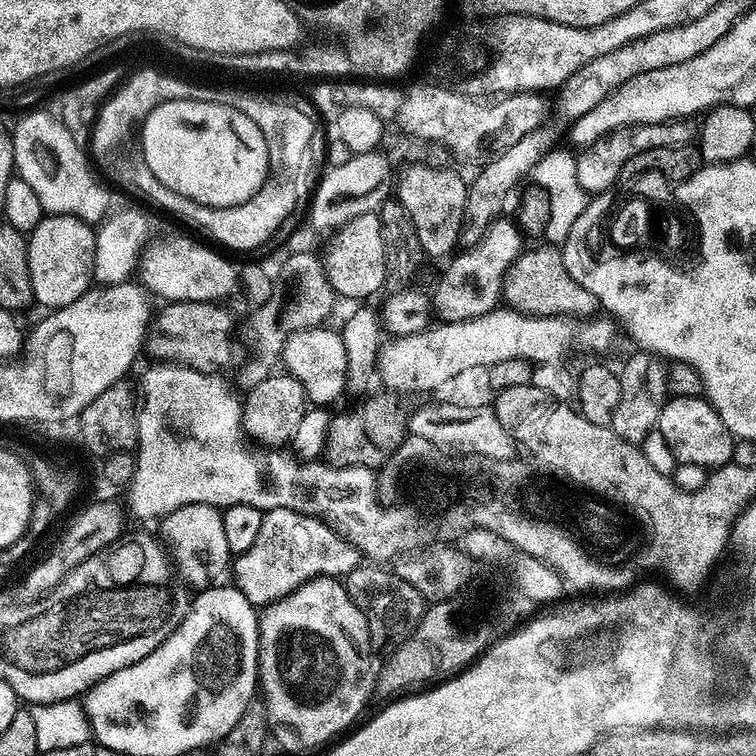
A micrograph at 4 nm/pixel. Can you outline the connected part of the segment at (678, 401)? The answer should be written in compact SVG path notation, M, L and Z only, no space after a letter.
M704 396L668 398L661 410L658 431L662 434L662 438L666 438L666 446L674 450L677 464L694 462L694 466L711 470L721 468L732 459L734 437Z

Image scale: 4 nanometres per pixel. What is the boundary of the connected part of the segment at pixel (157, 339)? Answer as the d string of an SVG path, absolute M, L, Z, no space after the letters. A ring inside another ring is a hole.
M178 300L163 305L164 310L159 311L155 319L154 331L150 336L150 348L160 360L187 364L190 368L196 368L199 372L209 374L227 373L227 368L240 356L240 348L236 345L236 324L232 316L227 312L225 305L220 302L190 302L189 300Z

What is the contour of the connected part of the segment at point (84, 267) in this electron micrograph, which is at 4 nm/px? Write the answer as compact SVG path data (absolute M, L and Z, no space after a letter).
M46 214L32 232L27 233L28 261L30 262L30 286L32 299L44 310L55 310L70 306L88 289L94 281L94 250L96 249L96 228L76 216Z

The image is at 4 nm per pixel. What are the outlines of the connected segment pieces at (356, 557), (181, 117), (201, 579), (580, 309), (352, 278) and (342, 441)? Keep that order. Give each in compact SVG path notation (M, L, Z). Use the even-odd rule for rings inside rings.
M279 508L264 513L262 530L250 550L239 553L234 560L235 587L257 606L276 603L298 590L316 576L343 578L359 568L362 557L359 549L342 537L318 516L307 516L294 510Z
M201 100L162 102L162 106L150 110L139 132L144 147L142 161L158 181L206 206L238 206L255 195L268 176L268 151L262 130L246 114L225 104Z
M191 503L179 507L163 517L160 526L165 536L176 544L174 556L179 571L185 575L187 583L196 590L211 587L232 562L232 553L223 532L223 511L208 503ZM186 574L187 576L186 576Z
M529 247L521 252L520 257L510 266L510 270L504 276L502 293L507 307L534 316L591 317L595 313L592 311L597 311L598 308L594 294L582 290L582 286L578 286L578 282L570 278L570 270L566 270L564 254L559 247L543 247Z
M367 212L343 224L331 237L332 245L328 253L323 253L324 269L328 281L337 297L353 302L364 302L384 286L384 247L382 246L382 226L376 212Z
M380 390L380 393L368 397L348 412L333 415L324 447L325 459L336 468L362 465L364 468L379 469L408 434L410 412L402 400L399 393Z

